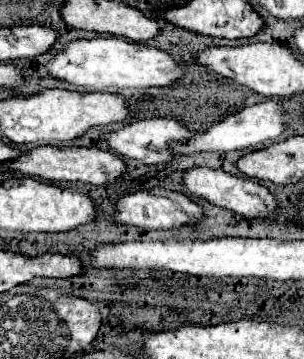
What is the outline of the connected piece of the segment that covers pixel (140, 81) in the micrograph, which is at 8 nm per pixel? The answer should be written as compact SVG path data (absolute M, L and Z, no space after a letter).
M118 37L74 39L66 45L66 49L58 51L52 57L48 71L56 79L64 79L68 83L94 91L110 91L112 87L114 91L126 87L166 87L182 77L180 67L172 61L168 53L152 45L134 43Z

